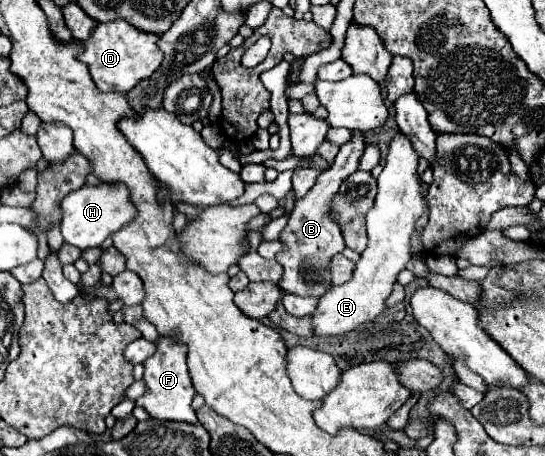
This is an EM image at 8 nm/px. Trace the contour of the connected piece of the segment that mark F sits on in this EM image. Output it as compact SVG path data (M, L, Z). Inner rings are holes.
M161 336L157 338L157 350L151 358L145 360L145 388L147 392L135 400L137 406L143 406L149 416L157 418L157 420L181 420L181 422L199 422L191 402L195 396L193 390L193 382L189 376L189 368L187 368L187 348L183 344L179 344L173 336Z

